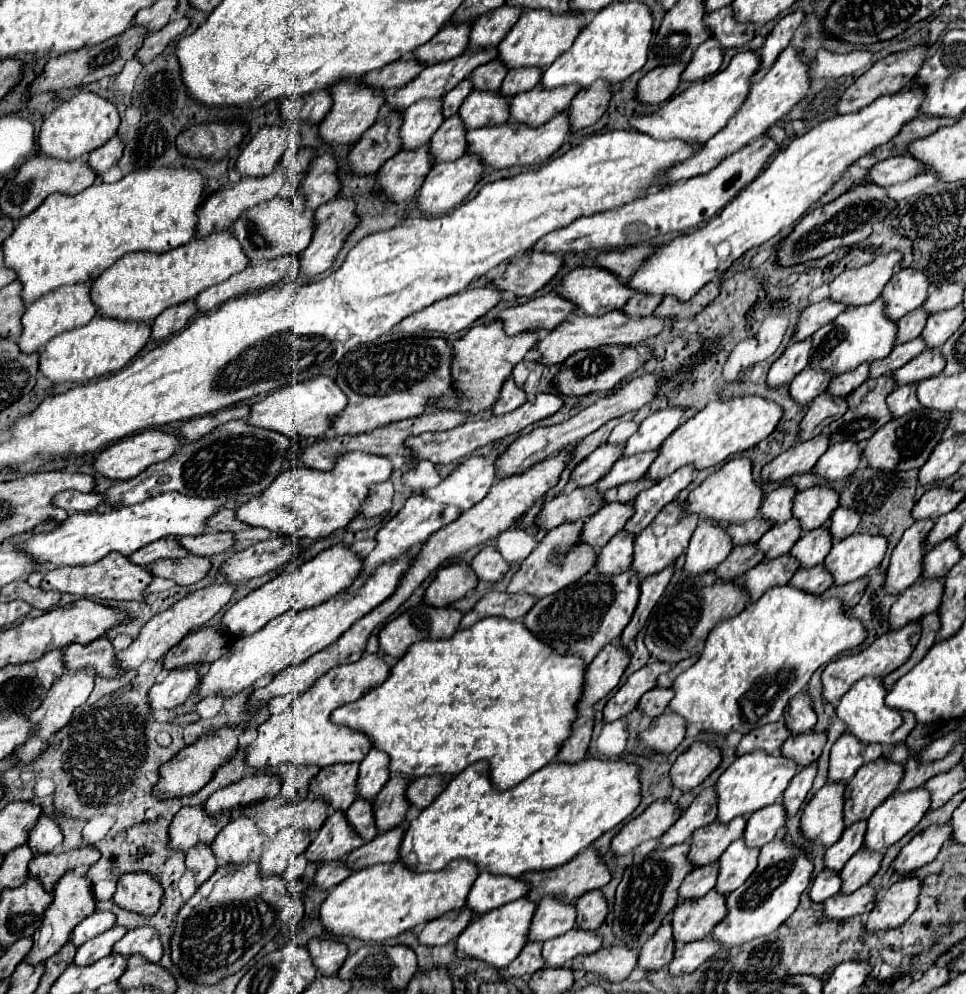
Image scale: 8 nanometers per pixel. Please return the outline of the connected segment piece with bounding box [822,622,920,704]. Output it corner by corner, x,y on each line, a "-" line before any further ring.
914,622
914,624
908,624
908,626
900,628
900,630
896,630
896,632
890,630
888,634
876,638
866,650
862,650
862,652
858,652
858,654
848,654
848,656
842,656
842,658
830,662
830,664
824,668
824,672
822,672
822,698
824,698
826,702
834,704
834,702
838,702
838,700
842,698
842,694
846,694
846,692
850,690
850,686
852,686
854,682
858,682
860,678
864,678
864,676
876,676
876,678
888,676
890,672
894,672
898,666
902,666
902,664
910,658
914,646
916,646
916,642
918,642
918,638
920,638
920,624

